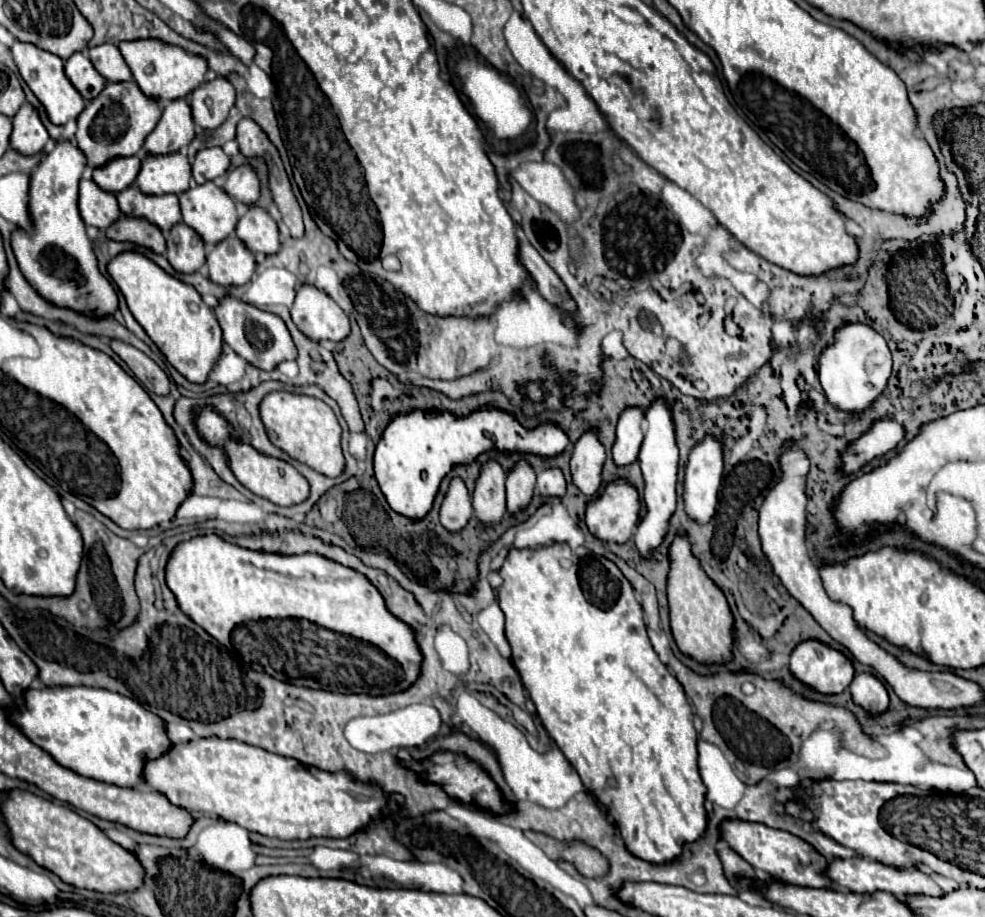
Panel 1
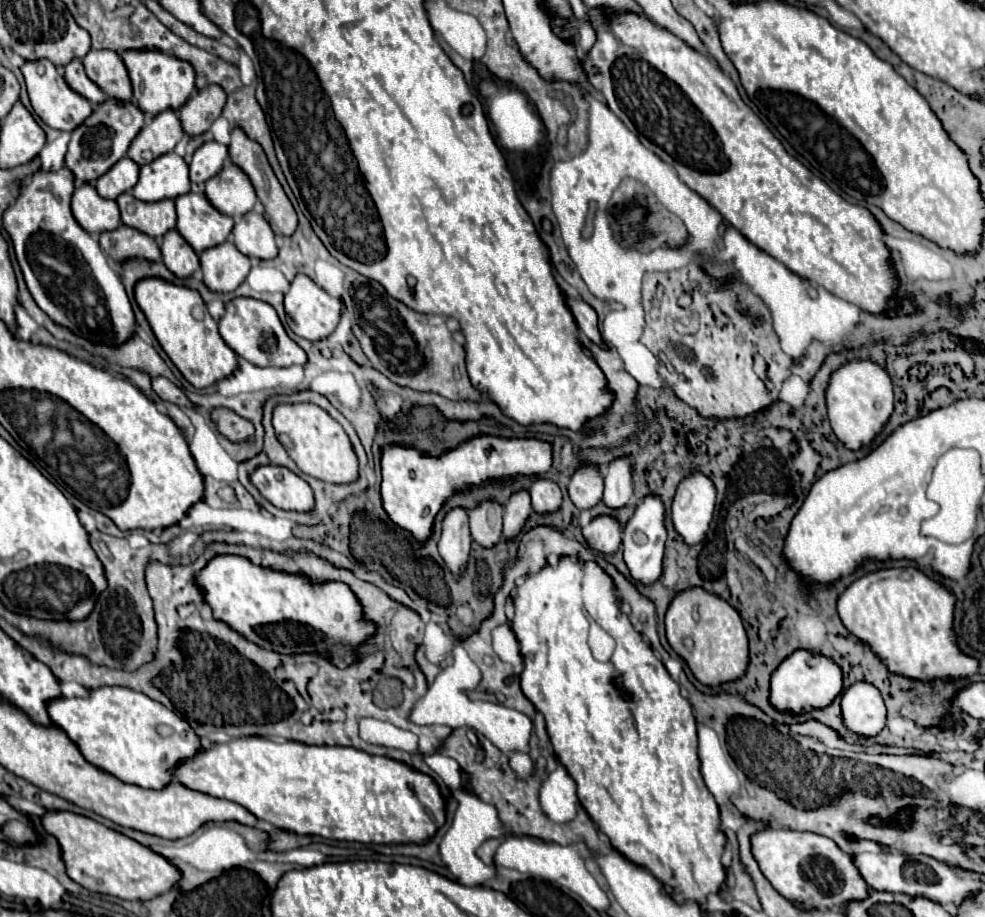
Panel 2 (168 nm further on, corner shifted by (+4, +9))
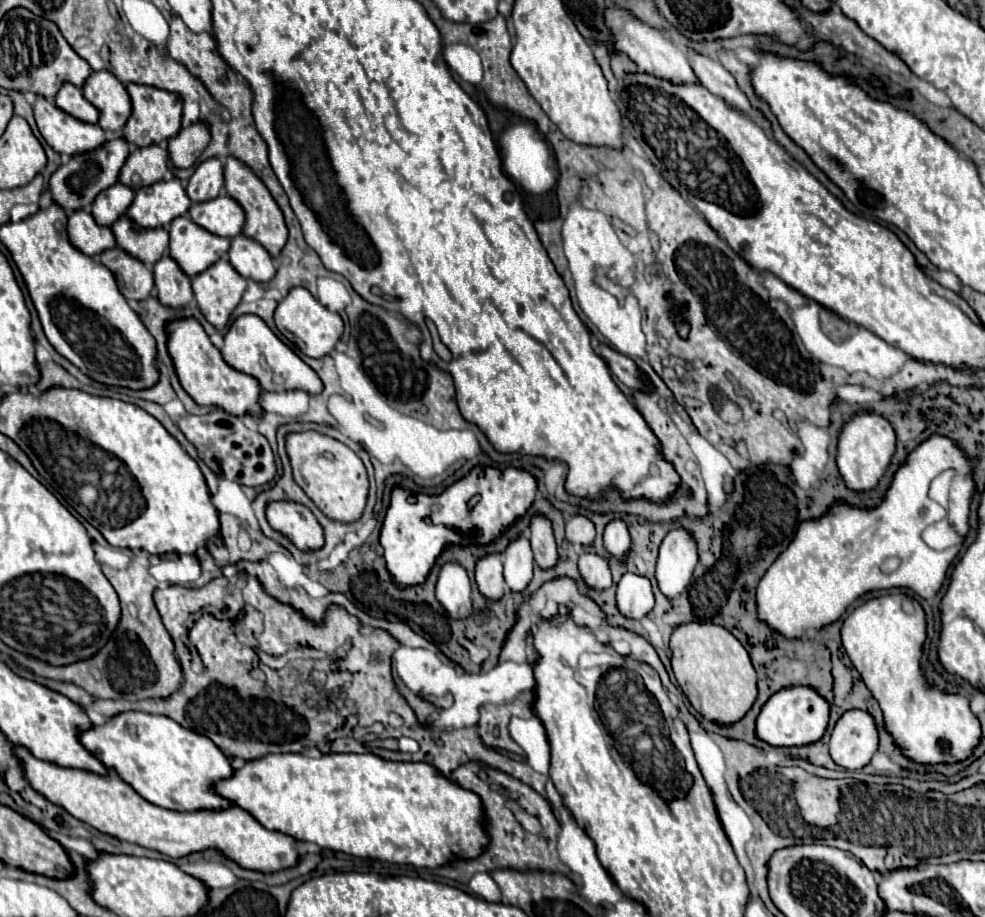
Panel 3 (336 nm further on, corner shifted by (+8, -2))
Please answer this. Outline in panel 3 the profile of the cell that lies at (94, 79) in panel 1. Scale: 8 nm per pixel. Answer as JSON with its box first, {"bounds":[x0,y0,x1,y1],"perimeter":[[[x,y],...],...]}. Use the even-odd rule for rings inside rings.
{"bounds":[55,82,99,124],"perimeter":[[[69,82],[63,84],[55,96],[55,104],[61,110],[65,110],[67,114],[75,116],[77,120],[83,120],[89,124],[95,124],[99,120],[97,108],[85,100],[85,96],[81,94],[81,90],[75,84],[69,84]]]}

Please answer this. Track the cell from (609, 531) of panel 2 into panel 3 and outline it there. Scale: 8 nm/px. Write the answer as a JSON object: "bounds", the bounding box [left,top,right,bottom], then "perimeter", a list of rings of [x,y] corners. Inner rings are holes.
{"bounds":[579,554,611,588],"perimeter":[[[581,554],[579,556],[579,570],[581,576],[585,578],[585,582],[591,588],[609,588],[611,586],[611,570],[609,570],[609,562],[599,556],[599,554]]]}

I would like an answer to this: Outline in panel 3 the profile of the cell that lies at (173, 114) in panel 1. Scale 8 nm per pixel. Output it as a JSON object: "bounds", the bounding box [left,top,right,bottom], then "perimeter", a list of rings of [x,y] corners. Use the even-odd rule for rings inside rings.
{"bounds":[119,144,169,190],"perimeter":[[[163,144],[137,148],[129,154],[125,166],[121,168],[119,182],[127,184],[131,190],[155,184],[155,180],[161,180],[163,174],[167,172],[167,164],[169,164],[169,152]]]}

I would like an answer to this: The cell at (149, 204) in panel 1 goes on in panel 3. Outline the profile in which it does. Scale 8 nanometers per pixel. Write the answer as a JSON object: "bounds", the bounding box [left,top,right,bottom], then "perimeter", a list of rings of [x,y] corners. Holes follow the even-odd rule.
{"bounds":[111,216,169,264],"perimeter":[[[121,216],[111,230],[115,232],[117,244],[127,248],[131,256],[139,256],[145,264],[155,264],[169,246],[169,232],[167,228],[141,228],[131,218]]]}

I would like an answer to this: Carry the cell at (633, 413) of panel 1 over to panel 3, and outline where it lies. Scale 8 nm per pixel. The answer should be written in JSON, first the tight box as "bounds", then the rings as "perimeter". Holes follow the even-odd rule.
{"bounds":[603,520,631,560],"perimeter":[[[611,520],[611,522],[605,526],[603,540],[605,540],[607,552],[611,552],[611,554],[617,556],[619,560],[623,560],[623,556],[629,552],[629,546],[631,546],[627,522],[625,522],[625,520]]]}

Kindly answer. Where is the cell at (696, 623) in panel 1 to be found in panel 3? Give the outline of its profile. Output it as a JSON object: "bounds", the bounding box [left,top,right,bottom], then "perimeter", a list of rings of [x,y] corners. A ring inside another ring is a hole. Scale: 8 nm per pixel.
{"bounds":[669,622,757,724],"perimeter":[[[713,622],[679,624],[671,634],[669,648],[673,674],[701,716],[731,724],[747,714],[757,696],[757,674],[745,646],[727,628]]]}

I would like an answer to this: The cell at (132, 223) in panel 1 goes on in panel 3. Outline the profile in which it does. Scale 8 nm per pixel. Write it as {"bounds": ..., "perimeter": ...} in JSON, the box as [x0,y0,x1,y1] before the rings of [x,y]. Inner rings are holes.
{"bounds":[99,246,153,300],"perimeter":[[[115,246],[107,252],[99,254],[99,260],[105,268],[109,268],[117,280],[119,292],[127,300],[145,300],[153,290],[153,272],[135,256],[127,254],[123,248]]]}

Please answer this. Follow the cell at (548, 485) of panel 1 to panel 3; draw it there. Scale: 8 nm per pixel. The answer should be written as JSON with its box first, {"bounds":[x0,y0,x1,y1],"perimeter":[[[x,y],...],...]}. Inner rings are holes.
{"bounds":[529,512,557,568],"perimeter":[[[537,512],[531,516],[529,530],[531,530],[531,548],[535,554],[535,564],[539,564],[541,568],[551,568],[557,562],[551,520],[541,512]]]}

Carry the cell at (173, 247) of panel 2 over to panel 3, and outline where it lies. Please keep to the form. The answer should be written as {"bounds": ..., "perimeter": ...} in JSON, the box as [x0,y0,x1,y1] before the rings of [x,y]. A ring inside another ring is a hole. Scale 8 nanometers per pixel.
{"bounds":[153,256,193,308],"perimeter":[[[163,256],[153,266],[157,296],[163,304],[173,308],[183,308],[193,300],[191,278],[181,270],[181,266],[171,258]]]}

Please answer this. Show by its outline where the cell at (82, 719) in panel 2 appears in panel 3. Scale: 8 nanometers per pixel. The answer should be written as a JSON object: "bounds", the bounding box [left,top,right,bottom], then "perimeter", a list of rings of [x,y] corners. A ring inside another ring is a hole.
{"bounds":[79,710,233,810],"perimeter":[[[129,710],[111,716],[103,726],[91,726],[79,734],[79,740],[87,752],[91,752],[109,772],[115,772],[123,782],[127,782],[141,798],[147,802],[169,808],[169,810],[215,810],[231,806],[229,800],[223,800],[213,792],[213,784],[231,776],[233,768],[227,762],[227,756],[207,738],[193,730],[179,726],[167,716],[147,714],[141,710]]]}

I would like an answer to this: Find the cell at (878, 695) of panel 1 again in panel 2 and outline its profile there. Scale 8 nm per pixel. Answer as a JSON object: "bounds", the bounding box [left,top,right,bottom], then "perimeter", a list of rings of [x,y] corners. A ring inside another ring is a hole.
{"bounds":[841,683,885,739],"perimeter":[[[855,683],[841,695],[841,713],[845,729],[861,739],[875,737],[885,727],[883,697],[869,683]]]}

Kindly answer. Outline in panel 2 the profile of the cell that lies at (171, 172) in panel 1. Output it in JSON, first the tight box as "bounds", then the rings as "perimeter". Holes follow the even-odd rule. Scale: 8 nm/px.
{"bounds":[131,153,191,203],"perimeter":[[[165,153],[153,163],[143,165],[139,183],[131,189],[133,197],[145,203],[157,203],[163,199],[177,199],[191,189],[189,169],[183,157]]]}

